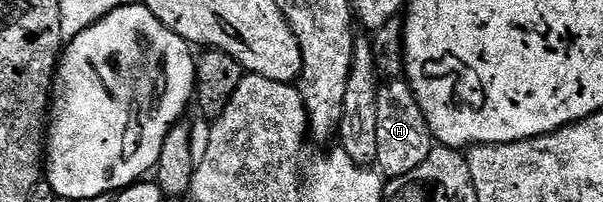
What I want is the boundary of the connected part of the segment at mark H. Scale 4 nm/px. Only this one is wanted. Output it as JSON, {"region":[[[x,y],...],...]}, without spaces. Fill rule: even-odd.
{"region":[[[391,78],[380,83],[377,94],[377,158],[375,164],[384,177],[404,176],[425,158],[429,158],[433,147],[431,128],[425,114],[413,94],[411,85],[403,78]]]}

